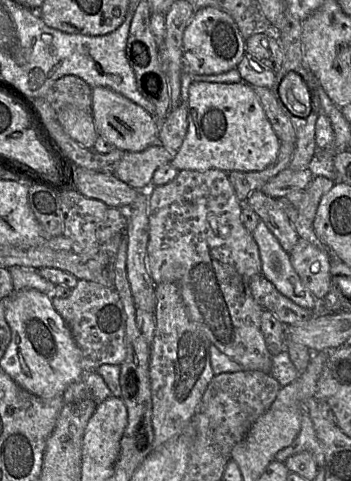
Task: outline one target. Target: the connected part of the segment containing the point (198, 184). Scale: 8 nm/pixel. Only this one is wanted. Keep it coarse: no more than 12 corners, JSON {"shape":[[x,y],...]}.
{"shape":[[219,169],[148,190],[147,264],[244,370],[269,373],[261,273]]}

